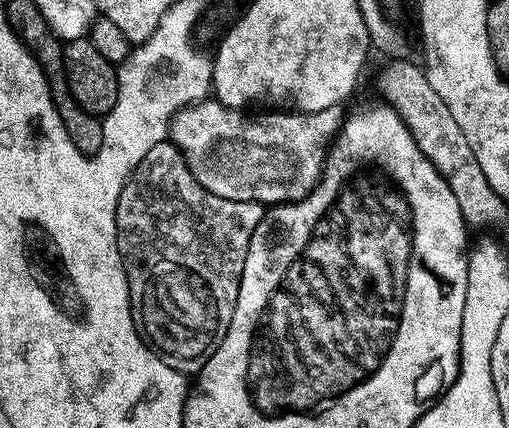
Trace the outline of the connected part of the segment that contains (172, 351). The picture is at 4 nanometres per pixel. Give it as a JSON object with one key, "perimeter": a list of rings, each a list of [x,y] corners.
{"perimeter":[[[169,140],[155,144],[155,148],[151,148],[151,152],[147,152],[147,156],[143,156],[141,163],[134,168],[119,196],[117,205],[117,247],[125,265],[124,278],[129,282],[129,306],[133,309],[137,333],[157,353],[159,360],[163,360],[163,364],[175,368],[180,374],[193,376],[203,368],[203,364],[207,364],[207,360],[211,360],[215,348],[219,348],[219,344],[231,324],[231,316],[235,312],[235,304],[239,296],[239,284],[243,276],[243,264],[247,256],[249,241],[265,211],[266,207],[260,202],[223,200],[223,196],[215,196],[215,192],[207,192],[207,188],[203,188],[203,184],[199,184],[199,180],[195,180],[195,176],[189,170],[189,165],[185,162],[185,155]]]}

